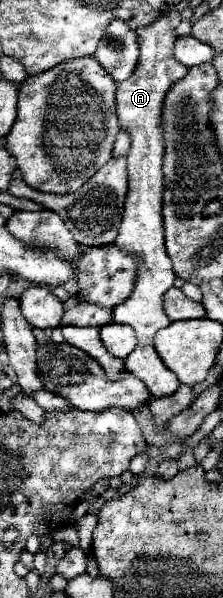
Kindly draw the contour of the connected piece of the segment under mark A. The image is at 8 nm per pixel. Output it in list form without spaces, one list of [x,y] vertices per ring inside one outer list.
[[[162,16],[162,20],[156,20],[154,24],[140,28],[138,34],[140,34],[138,36],[138,44],[140,44],[138,66],[126,82],[118,84],[118,90],[116,90],[116,114],[120,118],[120,124],[128,130],[132,138],[132,146],[128,152],[128,196],[126,196],[126,206],[124,206],[124,218],[122,218],[120,232],[114,244],[118,244],[126,252],[142,254],[142,268],[138,274],[134,292],[130,294],[130,298],[118,304],[112,314],[114,314],[114,322],[132,326],[138,338],[136,348],[126,358],[126,370],[132,372],[136,378],[140,378],[154,398],[162,398],[162,396],[174,394],[180,384],[178,384],[178,378],[162,364],[152,344],[154,334],[160,328],[166,328],[172,324],[162,308],[162,298],[174,286],[174,280],[176,280],[176,276],[172,276],[172,262],[164,246],[164,222],[162,222],[164,140],[162,140],[160,114],[162,114],[162,100],[170,84],[186,76],[188,68],[184,64],[178,64],[178,60],[174,60],[172,48],[176,42],[176,34],[170,28],[168,16]]]

